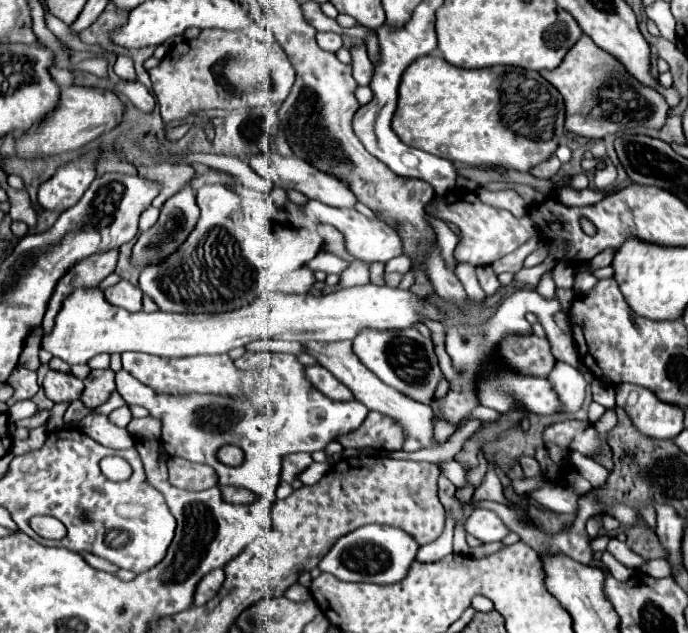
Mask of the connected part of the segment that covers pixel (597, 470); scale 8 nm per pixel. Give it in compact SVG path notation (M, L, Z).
M579 452L571 454L571 461L578 473L588 480L594 488L603 485L610 474L603 466Z

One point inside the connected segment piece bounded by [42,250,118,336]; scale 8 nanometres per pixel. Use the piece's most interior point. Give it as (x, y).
(87, 274)

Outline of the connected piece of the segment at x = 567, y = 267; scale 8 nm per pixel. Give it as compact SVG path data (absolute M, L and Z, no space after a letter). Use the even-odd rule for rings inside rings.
M559 262L552 269L556 287L572 289L574 283L574 268L568 262Z

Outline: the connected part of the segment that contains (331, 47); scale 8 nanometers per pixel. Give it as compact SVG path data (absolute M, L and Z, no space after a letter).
M318 32L316 40L318 40L320 48L324 48L326 52L332 52L332 54L336 54L342 48L342 36L336 32Z

